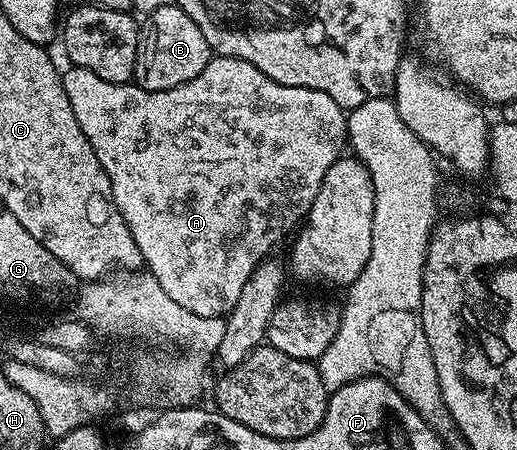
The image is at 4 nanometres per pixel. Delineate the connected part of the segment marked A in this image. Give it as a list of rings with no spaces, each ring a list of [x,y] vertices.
[[[211,56],[196,79],[180,83],[180,87],[172,87],[168,91],[148,91],[136,83],[108,83],[108,79],[100,79],[100,75],[92,75],[92,71],[79,65],[67,70],[62,73],[62,82],[68,103],[72,103],[72,115],[76,115],[80,131],[84,131],[88,143],[92,143],[92,151],[96,151],[96,159],[100,159],[100,167],[104,167],[108,175],[114,202],[124,215],[124,223],[128,223],[128,231],[132,231],[132,239],[136,239],[136,247],[140,247],[143,266],[158,280],[160,287],[164,287],[164,292],[180,303],[180,307],[192,311],[192,315],[226,317],[236,305],[240,291],[248,285],[254,269],[268,257],[270,245],[276,244],[290,228],[293,230],[310,212],[316,191],[320,191],[324,175],[328,175],[328,167],[343,156],[348,141],[347,114],[338,106],[336,99],[324,95],[324,91],[276,83],[276,79],[264,75],[264,71],[252,67],[252,63],[235,57]]]

